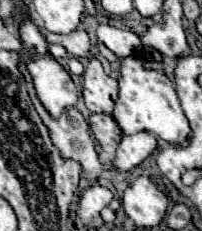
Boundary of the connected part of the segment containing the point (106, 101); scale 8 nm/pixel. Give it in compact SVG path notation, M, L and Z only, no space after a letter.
M90 60L84 70L84 88L82 88L86 108L94 114L112 114L116 94L118 82L102 70L102 64L98 60Z

